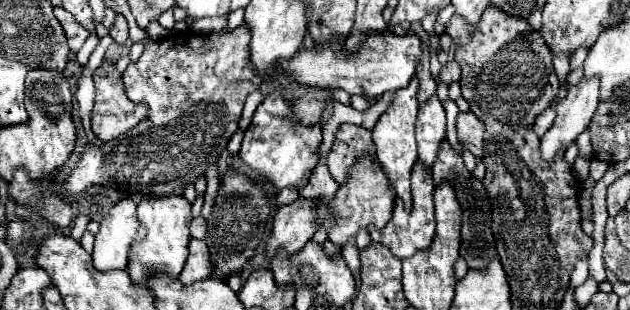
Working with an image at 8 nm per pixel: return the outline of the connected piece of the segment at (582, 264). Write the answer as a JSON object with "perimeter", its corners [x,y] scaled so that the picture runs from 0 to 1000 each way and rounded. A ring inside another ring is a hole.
{"perimeter":[[[925,823],[925,829],[916,842],[916,861],[910,868],[910,887],[906,887],[906,919],[910,919],[910,926],[925,919],[925,906],[932,900],[932,887],[935,887],[935,868],[932,868],[932,823]]]}

